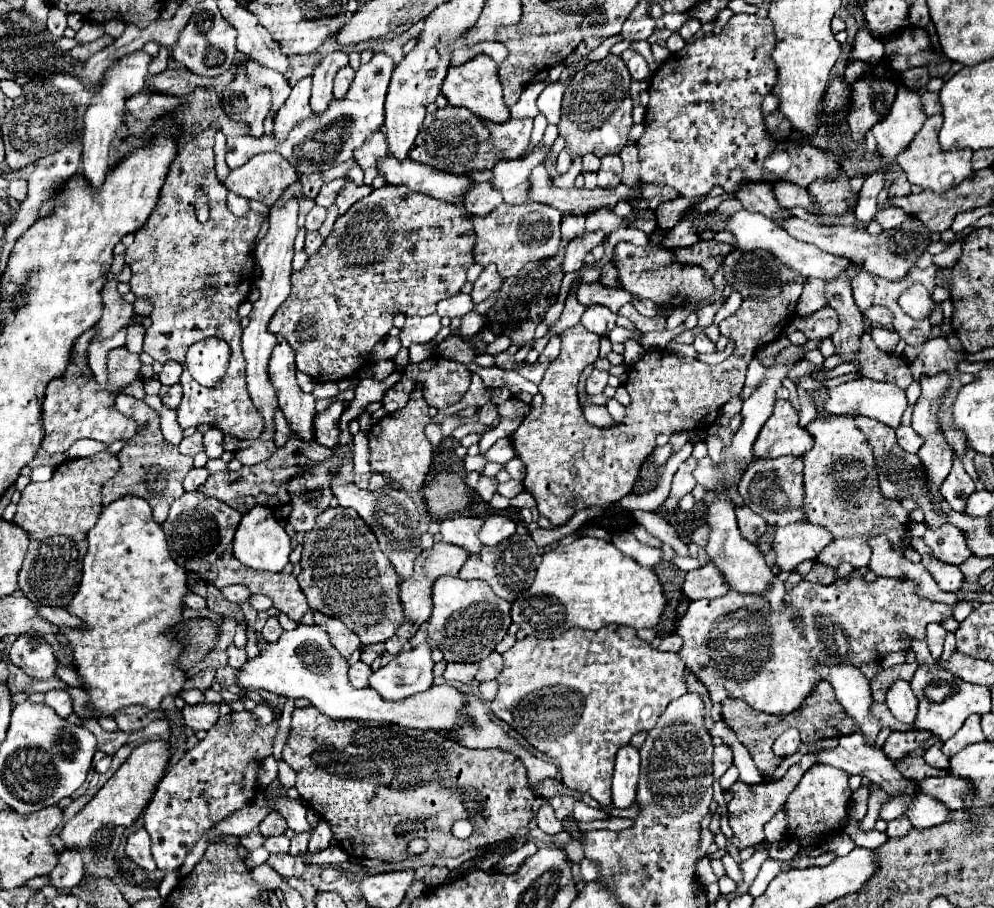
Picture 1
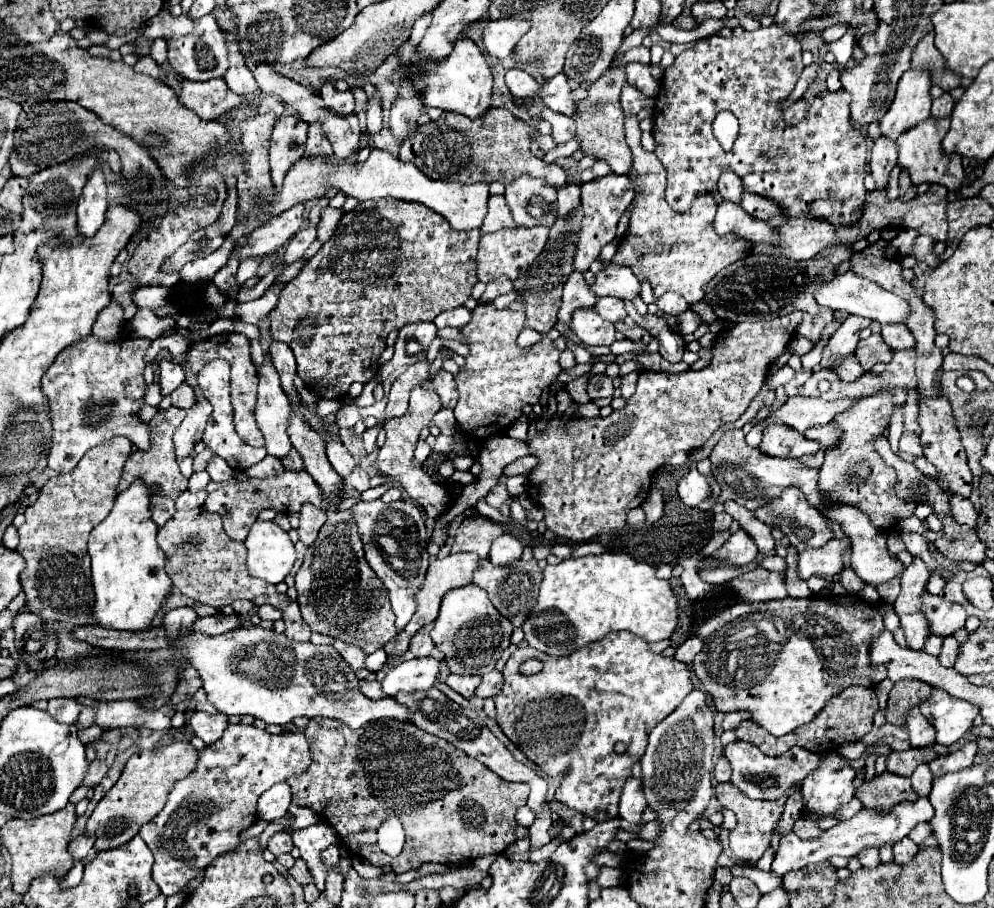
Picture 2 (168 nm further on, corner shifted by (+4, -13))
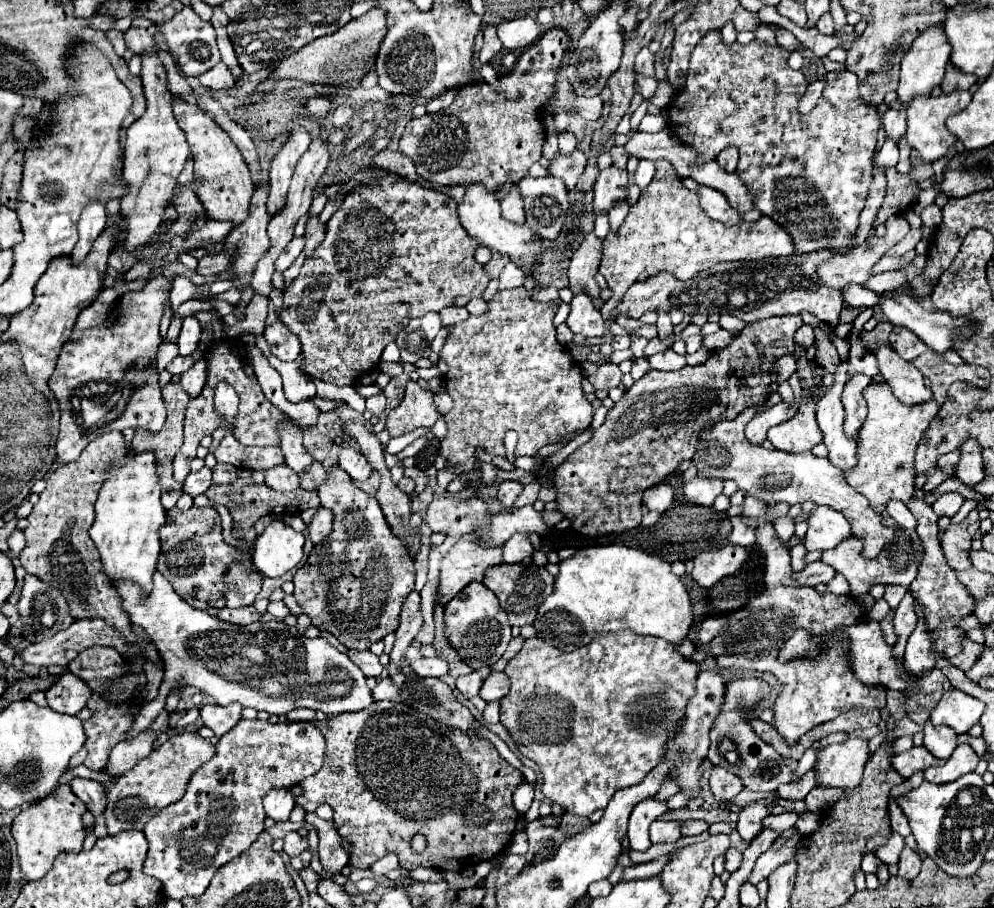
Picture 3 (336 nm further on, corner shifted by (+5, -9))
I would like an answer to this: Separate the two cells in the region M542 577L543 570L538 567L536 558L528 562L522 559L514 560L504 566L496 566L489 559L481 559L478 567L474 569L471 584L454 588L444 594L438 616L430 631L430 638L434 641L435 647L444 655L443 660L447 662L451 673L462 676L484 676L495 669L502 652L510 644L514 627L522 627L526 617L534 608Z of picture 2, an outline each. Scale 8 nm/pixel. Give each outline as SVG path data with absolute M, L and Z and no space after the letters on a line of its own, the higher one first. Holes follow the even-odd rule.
M536 558L528 562L522 559L514 560L504 566L496 566L489 559L481 559L478 567L474 569L471 584L485 590L494 608L508 618L514 627L522 627L537 602L542 577L543 570L538 567Z
M468 584L444 594L438 616L433 622L430 638L447 662L450 672L457 675L484 676L495 669L505 648L510 644L514 625L494 608L485 590Z

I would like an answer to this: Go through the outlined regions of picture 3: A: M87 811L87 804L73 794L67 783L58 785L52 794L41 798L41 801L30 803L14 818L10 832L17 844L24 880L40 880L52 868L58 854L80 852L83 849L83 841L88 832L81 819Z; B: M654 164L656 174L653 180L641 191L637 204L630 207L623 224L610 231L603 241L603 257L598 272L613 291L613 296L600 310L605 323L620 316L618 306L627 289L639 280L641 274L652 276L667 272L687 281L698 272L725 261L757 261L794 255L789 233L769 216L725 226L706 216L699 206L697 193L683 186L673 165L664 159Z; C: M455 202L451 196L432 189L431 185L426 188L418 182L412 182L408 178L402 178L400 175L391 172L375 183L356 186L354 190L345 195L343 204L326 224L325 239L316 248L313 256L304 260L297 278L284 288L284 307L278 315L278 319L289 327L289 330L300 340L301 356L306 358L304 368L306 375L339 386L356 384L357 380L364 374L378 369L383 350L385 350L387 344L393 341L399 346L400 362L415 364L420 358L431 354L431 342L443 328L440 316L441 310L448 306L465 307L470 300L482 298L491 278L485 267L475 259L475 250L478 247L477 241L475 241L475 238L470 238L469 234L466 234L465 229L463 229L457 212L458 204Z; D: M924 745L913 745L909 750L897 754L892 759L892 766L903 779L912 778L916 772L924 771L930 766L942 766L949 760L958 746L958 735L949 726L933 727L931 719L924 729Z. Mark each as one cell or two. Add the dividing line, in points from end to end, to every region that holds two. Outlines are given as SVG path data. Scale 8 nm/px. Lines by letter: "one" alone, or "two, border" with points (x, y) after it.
A: one
B: one
C: two, border (439, 313), (428, 311), (422, 316), (412, 319), (400, 331), (394, 341)
D: two, border (924, 744), (933, 753), (943, 761)

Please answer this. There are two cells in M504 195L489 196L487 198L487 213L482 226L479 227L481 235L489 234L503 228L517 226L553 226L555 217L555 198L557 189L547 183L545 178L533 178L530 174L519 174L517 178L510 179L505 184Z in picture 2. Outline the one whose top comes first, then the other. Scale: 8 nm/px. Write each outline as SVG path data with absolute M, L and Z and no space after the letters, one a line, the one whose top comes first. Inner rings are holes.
M519 174L505 184L504 198L517 226L553 226L557 189L545 178Z
M489 196L486 217L482 226L479 227L481 235L513 227L515 227L515 222L511 218L511 212L504 196Z

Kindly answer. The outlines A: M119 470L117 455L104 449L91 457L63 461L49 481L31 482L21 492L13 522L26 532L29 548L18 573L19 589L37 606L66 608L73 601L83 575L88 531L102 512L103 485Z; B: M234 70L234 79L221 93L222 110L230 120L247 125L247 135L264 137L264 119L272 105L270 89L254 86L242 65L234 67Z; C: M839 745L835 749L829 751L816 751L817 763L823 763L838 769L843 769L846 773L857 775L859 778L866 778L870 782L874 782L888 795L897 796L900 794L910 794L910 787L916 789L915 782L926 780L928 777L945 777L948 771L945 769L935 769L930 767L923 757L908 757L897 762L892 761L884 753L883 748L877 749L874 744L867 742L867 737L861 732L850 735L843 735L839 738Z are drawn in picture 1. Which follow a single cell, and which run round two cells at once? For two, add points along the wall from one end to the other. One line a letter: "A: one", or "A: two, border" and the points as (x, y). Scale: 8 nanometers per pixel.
A: one
B: one
C: two, border (895, 762), (894, 765), (904, 777), (915, 781)

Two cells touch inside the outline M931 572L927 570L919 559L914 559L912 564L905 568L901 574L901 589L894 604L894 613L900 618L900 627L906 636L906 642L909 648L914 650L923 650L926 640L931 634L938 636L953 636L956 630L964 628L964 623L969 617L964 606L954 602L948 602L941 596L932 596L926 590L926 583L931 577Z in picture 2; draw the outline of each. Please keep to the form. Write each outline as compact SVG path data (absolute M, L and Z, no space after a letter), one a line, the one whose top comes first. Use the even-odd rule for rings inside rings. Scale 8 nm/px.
M914 559L912 564L905 568L901 574L901 589L894 604L894 613L900 618L900 627L906 636L909 648L923 650L926 640L931 635L927 629L926 619L921 610L921 595L926 591L926 583L931 577L919 559Z
M924 591L921 595L921 610L926 619L929 634L938 636L953 636L956 630L964 628L969 617L964 606L948 602L941 596L932 596Z

